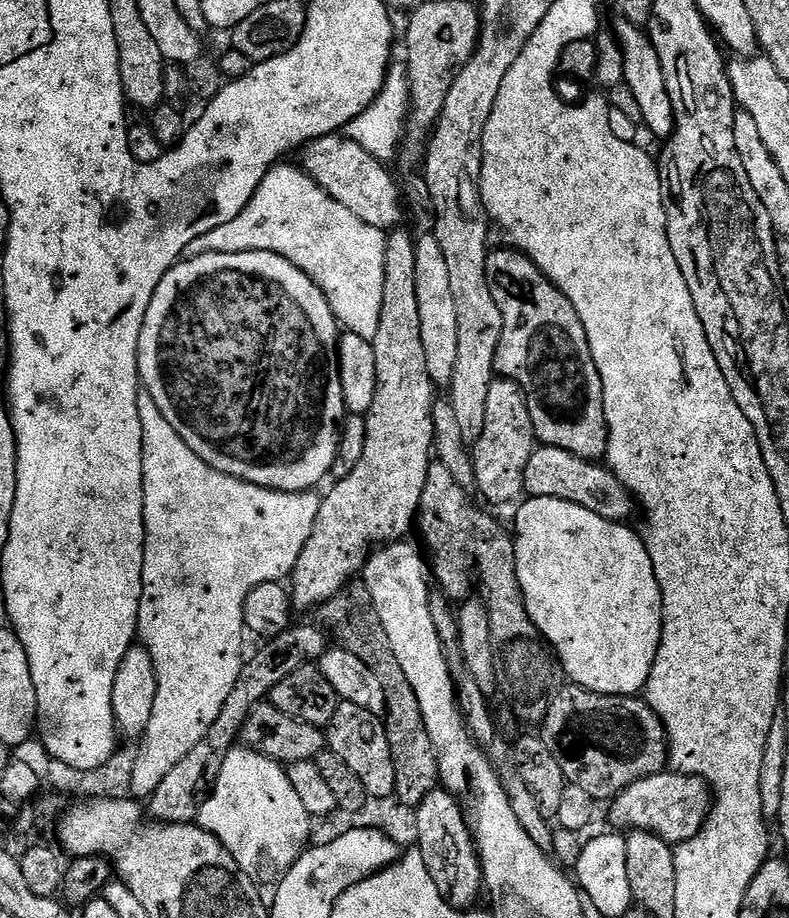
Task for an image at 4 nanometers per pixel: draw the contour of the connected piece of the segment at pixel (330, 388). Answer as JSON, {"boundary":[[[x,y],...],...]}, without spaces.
{"boundary":[[[245,250],[238,254],[193,255],[192,260],[188,259],[181,259],[180,263],[171,268],[166,278],[158,282],[154,298],[150,298],[138,342],[138,366],[143,391],[148,392],[154,402],[158,402],[162,418],[166,418],[166,422],[178,430],[182,442],[186,442],[186,446],[190,446],[190,450],[194,450],[202,462],[214,466],[214,470],[222,470],[222,474],[230,474],[263,488],[272,488],[276,492],[306,492],[315,489],[315,484],[322,483],[324,475],[326,478],[332,471],[342,425],[346,419],[338,355],[342,332],[336,323],[336,316],[330,310],[330,302],[306,273],[273,252]]]}

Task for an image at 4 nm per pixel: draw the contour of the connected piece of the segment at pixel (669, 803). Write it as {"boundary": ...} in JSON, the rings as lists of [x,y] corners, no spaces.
{"boundary":[[[665,770],[650,778],[642,778],[611,801],[613,829],[652,832],[665,843],[675,846],[694,838],[708,821],[712,810],[712,788],[700,776],[683,776],[681,772]]]}

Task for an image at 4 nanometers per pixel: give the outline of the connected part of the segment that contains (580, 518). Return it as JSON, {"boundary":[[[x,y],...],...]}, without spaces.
{"boundary":[[[528,496],[524,501],[526,501],[525,504],[516,512],[516,528],[514,527],[518,582],[522,586],[526,610],[536,629],[547,640],[548,647],[555,652],[563,675],[578,687],[603,696],[636,696],[643,693],[647,689],[650,670],[654,666],[654,658],[658,654],[658,646],[664,629],[664,615],[662,614],[662,594],[658,586],[658,578],[654,574],[654,566],[650,562],[650,554],[646,550],[641,533],[639,531],[631,532],[627,523],[607,520],[594,514],[594,510],[586,510],[586,506],[578,506],[574,502],[566,502],[562,498]]]}

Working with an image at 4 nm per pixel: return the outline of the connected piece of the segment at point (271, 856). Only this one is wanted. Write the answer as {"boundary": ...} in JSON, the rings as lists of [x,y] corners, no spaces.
{"boundary":[[[232,748],[213,792],[197,816],[200,827],[214,834],[251,876],[283,874],[309,845],[311,816],[290,783],[287,769],[252,748]]]}

